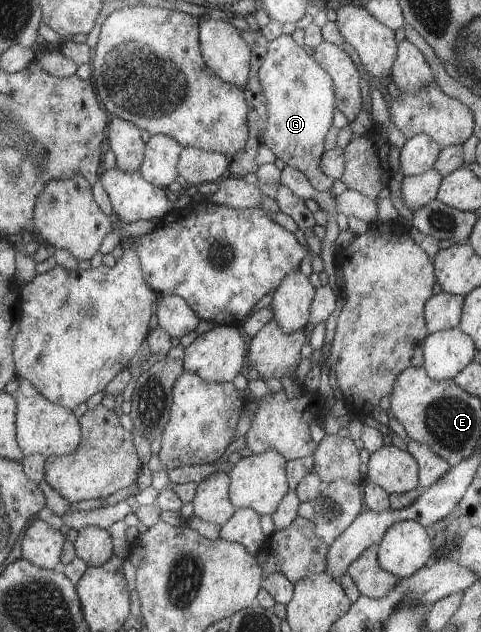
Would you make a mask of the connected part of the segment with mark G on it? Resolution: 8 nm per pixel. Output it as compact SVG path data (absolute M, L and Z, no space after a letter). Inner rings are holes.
M282 34L269 43L258 77L269 108L263 143L286 166L295 167L304 173L314 189L330 191L334 187L334 179L320 171L324 137L332 125L332 115L337 107L330 74L291 35Z

